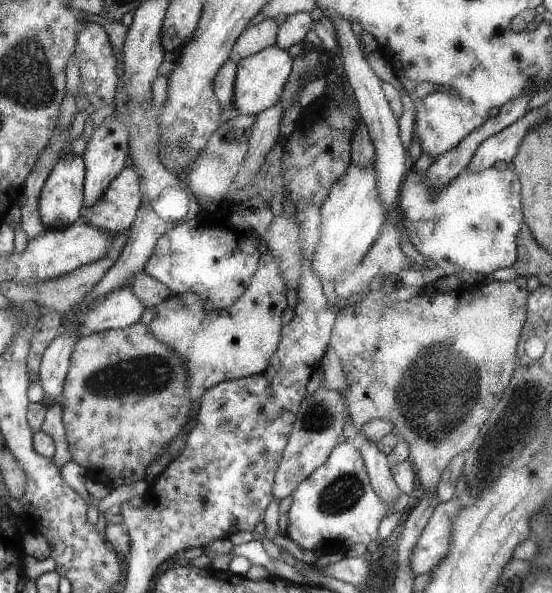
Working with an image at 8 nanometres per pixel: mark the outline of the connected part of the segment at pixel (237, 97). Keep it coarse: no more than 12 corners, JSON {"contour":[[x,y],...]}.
{"contour":[[276,43],[240,61],[234,114],[283,96],[294,60]]}

